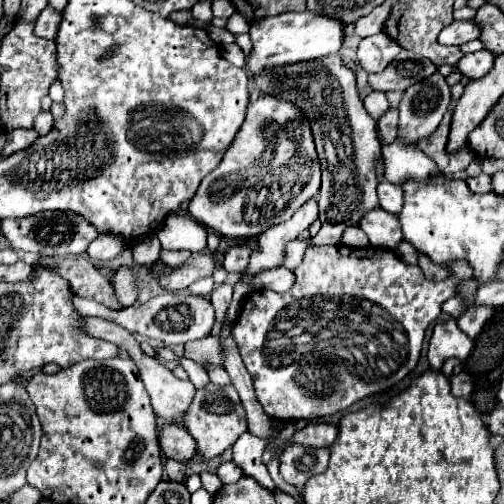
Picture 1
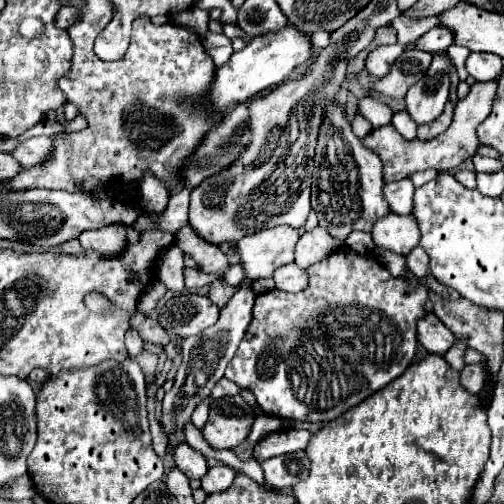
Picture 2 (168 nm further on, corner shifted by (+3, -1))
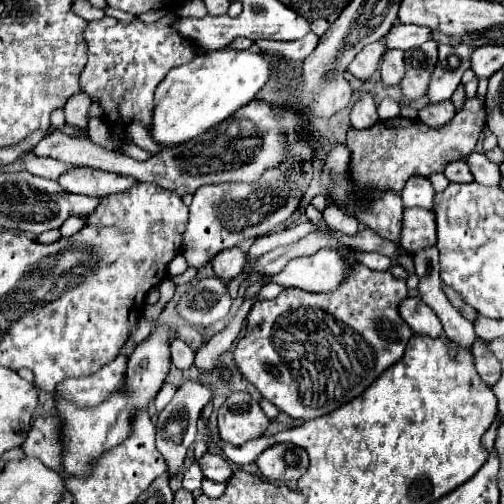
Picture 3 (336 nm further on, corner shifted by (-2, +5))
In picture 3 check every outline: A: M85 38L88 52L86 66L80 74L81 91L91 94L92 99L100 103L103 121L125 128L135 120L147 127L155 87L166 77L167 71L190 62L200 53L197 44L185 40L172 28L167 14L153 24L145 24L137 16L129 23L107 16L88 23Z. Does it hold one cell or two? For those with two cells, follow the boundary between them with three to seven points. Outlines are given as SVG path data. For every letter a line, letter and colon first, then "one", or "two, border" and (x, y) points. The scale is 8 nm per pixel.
A: one

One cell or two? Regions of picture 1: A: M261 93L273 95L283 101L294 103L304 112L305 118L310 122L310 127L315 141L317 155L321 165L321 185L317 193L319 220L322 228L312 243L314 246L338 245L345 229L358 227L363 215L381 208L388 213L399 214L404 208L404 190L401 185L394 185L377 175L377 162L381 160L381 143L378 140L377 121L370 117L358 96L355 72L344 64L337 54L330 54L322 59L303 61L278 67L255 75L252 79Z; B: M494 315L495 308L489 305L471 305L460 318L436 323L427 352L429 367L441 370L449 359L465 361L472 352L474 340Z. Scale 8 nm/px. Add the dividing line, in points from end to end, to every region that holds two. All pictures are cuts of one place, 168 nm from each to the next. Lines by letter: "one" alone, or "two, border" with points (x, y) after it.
A: two, border (381, 177), (376, 185), (376, 195), (380, 207)
B: two, border (456, 319), (457, 326), (473, 341)

